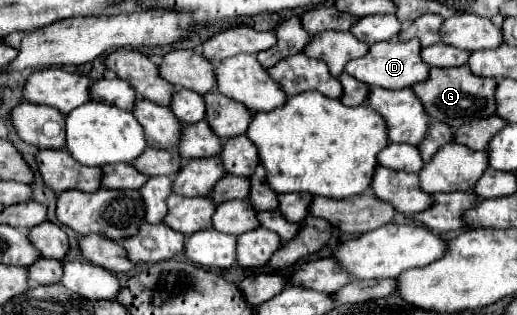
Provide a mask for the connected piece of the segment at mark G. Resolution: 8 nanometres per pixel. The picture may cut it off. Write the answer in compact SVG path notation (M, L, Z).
M467 66L461 68L431 68L429 78L425 82L413 84L411 90L419 96L423 102L423 108L429 118L435 118L437 122L449 124L449 128L459 128L461 124L467 124L471 120L493 116L495 112L495 80L493 78L479 78L469 72Z

